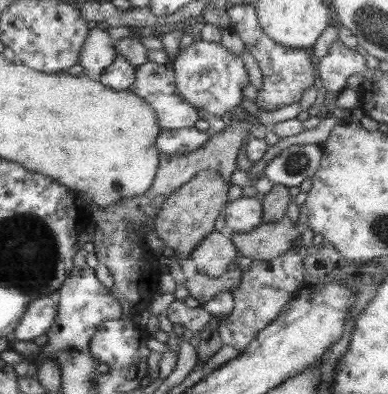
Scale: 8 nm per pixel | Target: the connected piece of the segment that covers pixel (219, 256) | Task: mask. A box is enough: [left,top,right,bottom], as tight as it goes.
[188,231,238,277]

